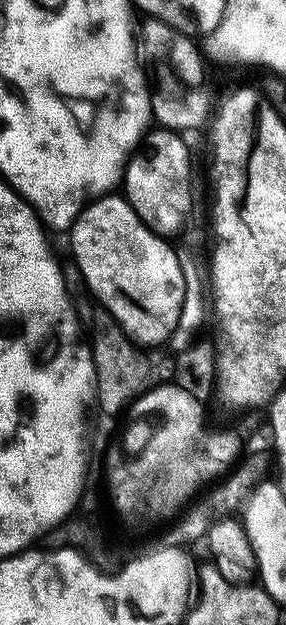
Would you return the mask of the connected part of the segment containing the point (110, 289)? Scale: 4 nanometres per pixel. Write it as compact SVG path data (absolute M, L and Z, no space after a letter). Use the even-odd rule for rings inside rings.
M107 194L91 200L75 218L74 226L68 233L71 238L70 256L80 268L89 295L110 311L112 318L116 318L135 345L165 345L180 322L180 310L184 306L184 274L180 270L178 252L166 241L169 239L153 232L122 194Z

